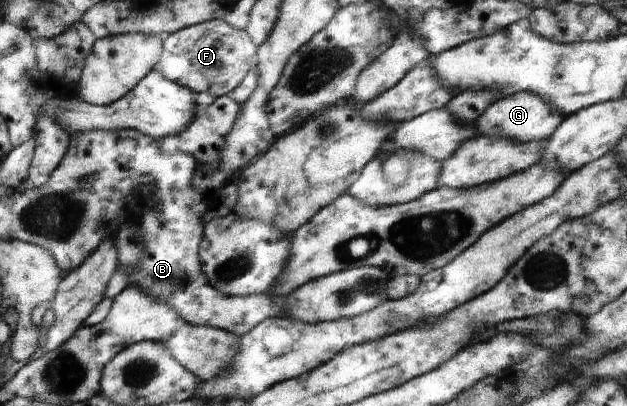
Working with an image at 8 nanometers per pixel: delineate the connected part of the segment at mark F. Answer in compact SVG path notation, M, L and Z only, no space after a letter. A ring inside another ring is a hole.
M212 19L170 33L153 70L196 93L204 92L218 98L228 95L244 80L247 72L257 64L256 54L257 46L246 30Z

